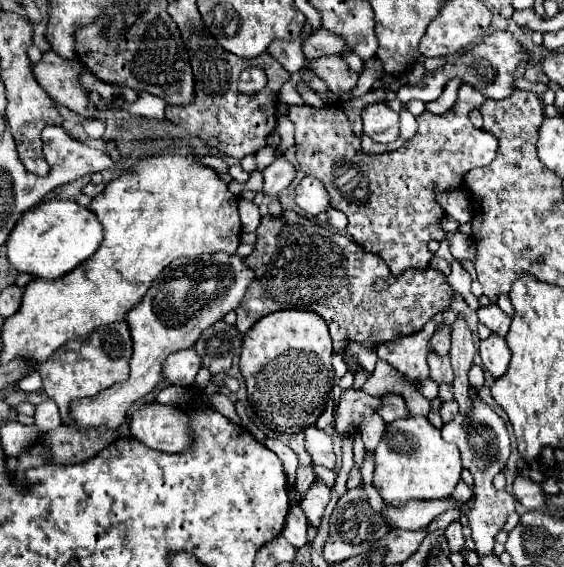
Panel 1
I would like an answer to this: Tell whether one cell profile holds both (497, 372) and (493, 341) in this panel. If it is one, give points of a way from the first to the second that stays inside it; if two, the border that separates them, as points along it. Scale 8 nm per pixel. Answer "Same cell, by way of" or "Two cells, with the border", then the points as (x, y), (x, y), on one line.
Same cell, by way of (496, 356)

